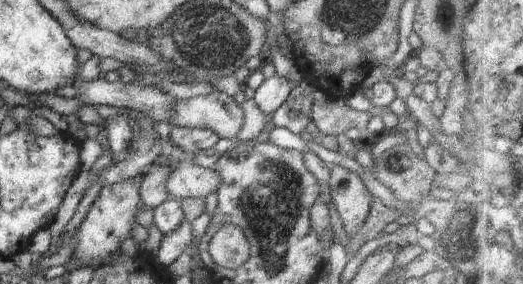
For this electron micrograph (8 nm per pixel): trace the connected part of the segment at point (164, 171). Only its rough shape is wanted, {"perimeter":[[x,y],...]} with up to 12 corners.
{"perimeter":[[151,164],[144,173],[140,195],[145,209],[171,198],[166,182],[175,170]]}

